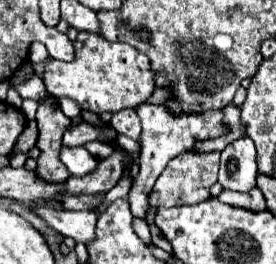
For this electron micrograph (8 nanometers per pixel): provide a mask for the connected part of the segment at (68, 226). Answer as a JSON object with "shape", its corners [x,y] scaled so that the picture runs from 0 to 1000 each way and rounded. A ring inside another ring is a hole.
{"shape":[[[105,769],[105,792],[228,898],[257,898],[293,920],[315,920],[330,898],[344,898],[344,799],[228,799],[141,769]]]}

